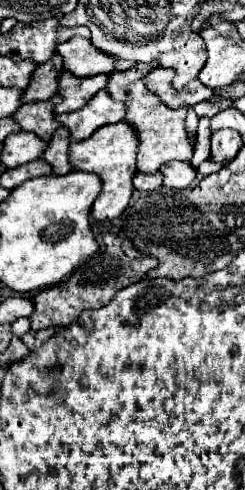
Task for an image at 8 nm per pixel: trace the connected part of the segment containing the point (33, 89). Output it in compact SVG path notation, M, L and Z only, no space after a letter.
M58 53L52 59L48 59L44 65L38 65L36 73L32 73L32 81L28 83L28 89L24 89L22 103L44 101L56 95L58 93L56 75L60 69L62 69L62 59L58 57Z

